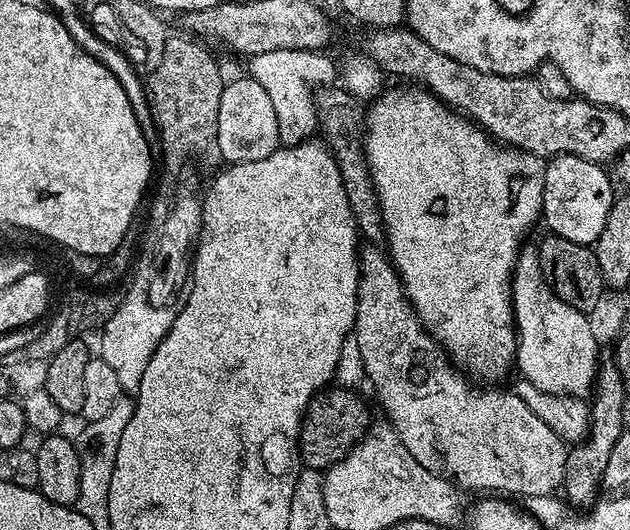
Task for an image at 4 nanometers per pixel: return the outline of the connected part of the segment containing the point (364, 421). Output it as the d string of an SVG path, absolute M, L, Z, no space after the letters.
M325 388L313 398L308 405L308 412L304 421L300 424L300 457L303 465L310 470L321 472L333 466L338 460L348 455L349 450L368 433L370 417L368 418L368 406L356 395L357 391L352 388Z

